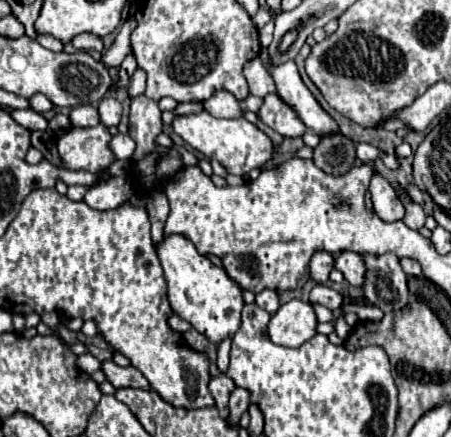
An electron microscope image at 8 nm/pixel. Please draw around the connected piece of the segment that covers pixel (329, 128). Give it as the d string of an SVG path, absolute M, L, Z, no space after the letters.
M262 49L260 53L262 61L268 65L274 81L276 81L276 93L282 97L282 101L286 101L304 121L304 125L308 129L312 129L318 135L326 135L326 133L334 133L338 131L336 121L320 107L320 103L314 99L314 95L308 91L308 87L302 83L298 67L294 61L288 61L284 65L272 67L266 55L266 49Z

